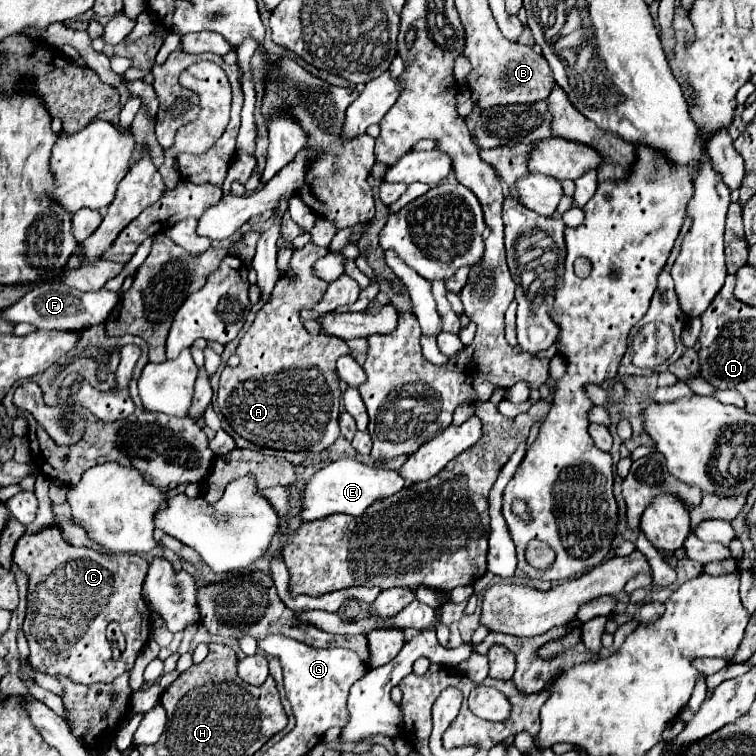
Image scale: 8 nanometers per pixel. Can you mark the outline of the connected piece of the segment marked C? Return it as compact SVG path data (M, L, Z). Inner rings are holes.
M56 525L46 527L36 535L22 535L14 549L14 563L28 573L28 611L24 619L24 635L30 645L30 663L48 675L66 675L76 683L112 683L118 675L132 669L138 653L144 649L150 637L150 623L146 617L148 605L142 597L142 581L148 569L148 561L140 555L110 555L98 553L90 547L72 547L62 541L60 529ZM110 621L122 623L122 633L126 635L126 649L118 661L112 659L110 641L106 639L106 625Z

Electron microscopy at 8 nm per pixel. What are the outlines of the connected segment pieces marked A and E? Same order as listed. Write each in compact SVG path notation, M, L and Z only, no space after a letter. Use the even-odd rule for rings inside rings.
M312 241L302 249L296 249L290 259L290 275L282 275L272 293L270 303L258 311L254 323L244 333L238 343L238 367L224 367L220 377L218 407L228 419L230 427L244 439L252 441L258 447L272 447L284 451L324 451L336 437L338 429L338 409L340 409L340 377L336 375L336 359L342 355L352 355L344 339L328 333L308 333L304 327L298 327L298 313L302 307L312 307L324 297L328 283L316 277L314 263L328 253L326 247L318 247Z
M338 459L324 469L320 469L308 483L306 491L302 493L304 499L304 521L322 519L326 515L334 513L348 513L348 515L362 515L376 499L384 499L388 495L396 495L396 491L402 491L408 485L408 481L400 475L400 471L386 469L386 467L368 467L356 459Z

